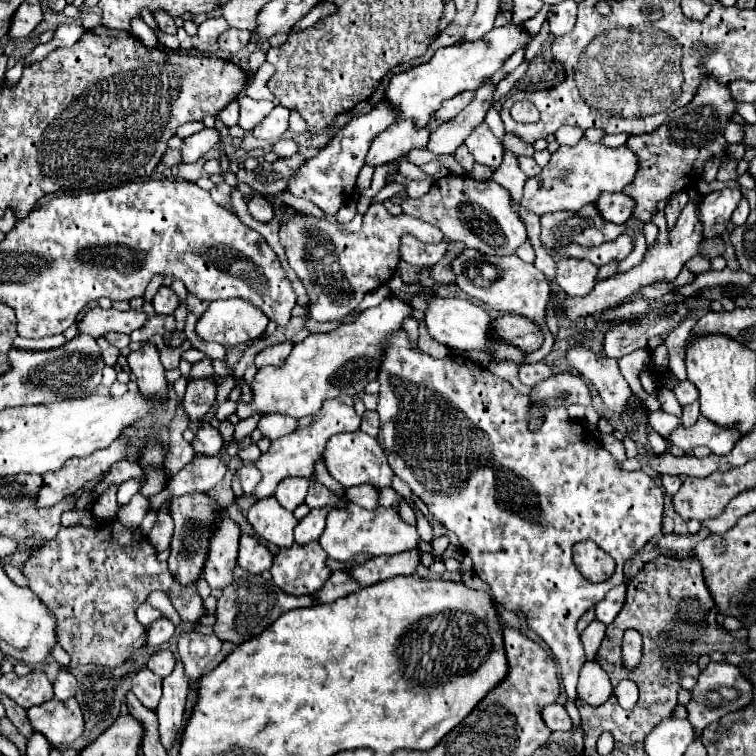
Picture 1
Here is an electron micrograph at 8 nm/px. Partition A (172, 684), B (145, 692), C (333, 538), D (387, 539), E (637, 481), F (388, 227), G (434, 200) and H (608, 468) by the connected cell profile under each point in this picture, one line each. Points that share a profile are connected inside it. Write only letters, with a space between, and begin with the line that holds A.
A
B
C D
E H
F
G

